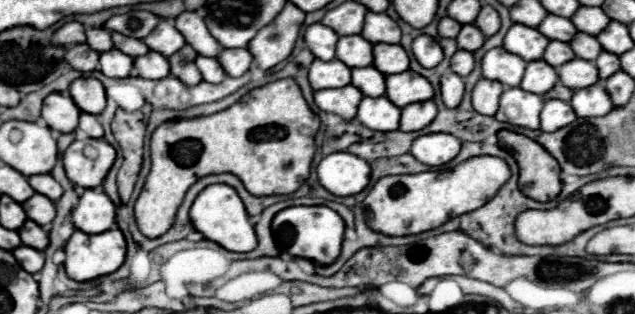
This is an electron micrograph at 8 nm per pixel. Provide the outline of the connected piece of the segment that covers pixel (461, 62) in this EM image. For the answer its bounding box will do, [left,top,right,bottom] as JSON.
[452,51,474,77]

